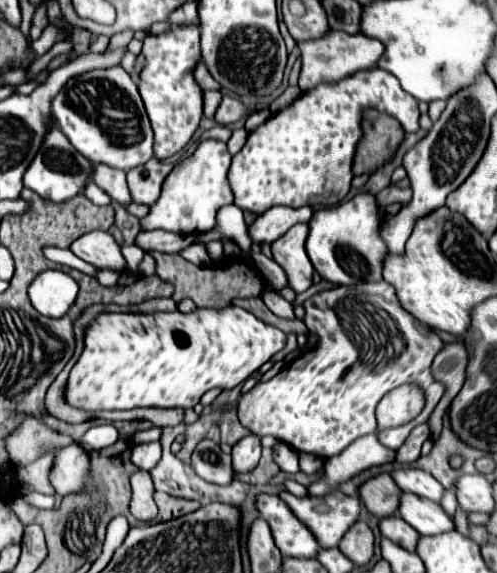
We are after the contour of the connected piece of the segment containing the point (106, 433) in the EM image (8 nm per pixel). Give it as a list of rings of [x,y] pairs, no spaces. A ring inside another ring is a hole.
[[[97,424],[89,428],[81,438],[81,448],[85,452],[101,450],[107,446],[113,446],[119,440],[119,430],[113,424]]]

